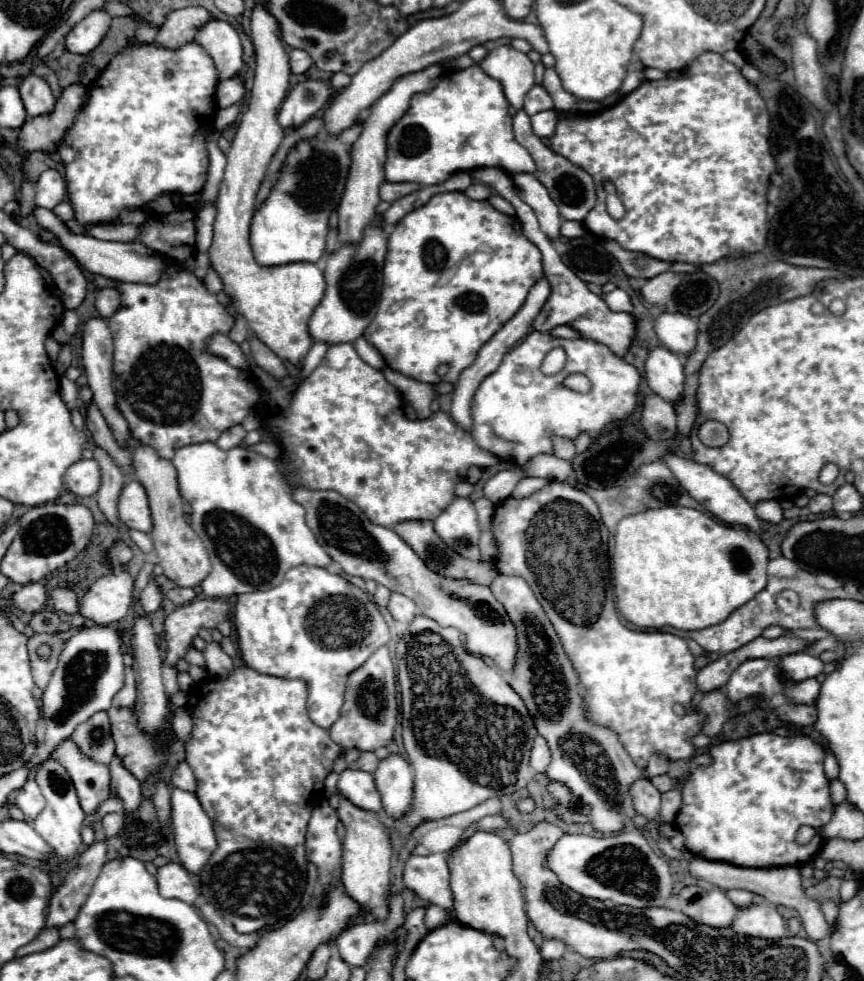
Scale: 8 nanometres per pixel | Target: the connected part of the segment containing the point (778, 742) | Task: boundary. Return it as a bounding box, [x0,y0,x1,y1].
[673,733,835,867]

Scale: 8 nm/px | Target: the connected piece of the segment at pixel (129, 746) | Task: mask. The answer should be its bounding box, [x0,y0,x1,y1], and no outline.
[107,669,167,781]

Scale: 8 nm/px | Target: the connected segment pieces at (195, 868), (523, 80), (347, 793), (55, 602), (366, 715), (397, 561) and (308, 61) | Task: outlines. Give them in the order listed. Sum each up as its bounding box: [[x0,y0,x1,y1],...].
[[171,787,217,873],[479,45,535,109],[337,769,383,813],[47,585,79,615],[329,647,397,751],[293,489,517,673],[289,49,313,75]]

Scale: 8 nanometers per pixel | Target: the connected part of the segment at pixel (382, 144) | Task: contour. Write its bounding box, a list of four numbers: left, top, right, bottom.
[339,65,445,241]

